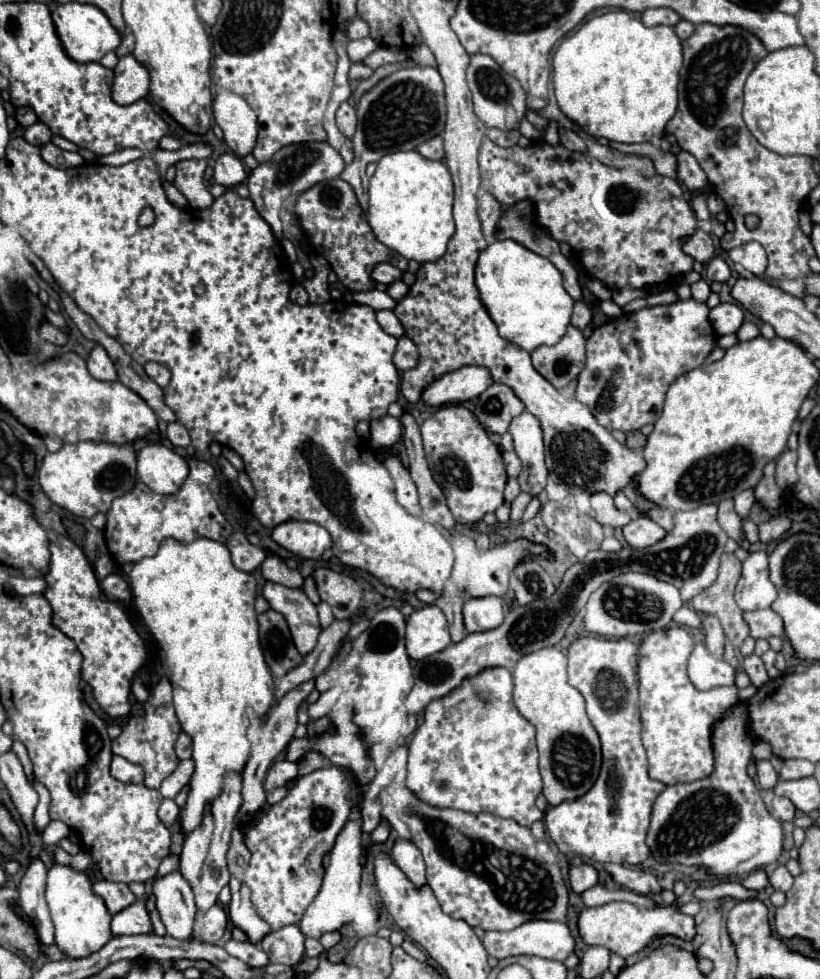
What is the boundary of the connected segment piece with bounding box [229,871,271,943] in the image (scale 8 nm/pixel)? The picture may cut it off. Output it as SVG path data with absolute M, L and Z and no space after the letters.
M241 871L231 873L229 887L231 887L233 899L229 903L229 915L231 915L233 923L247 933L251 943L259 943L271 929L259 917L259 913L253 909L253 905L249 901L249 887L239 877L241 877Z

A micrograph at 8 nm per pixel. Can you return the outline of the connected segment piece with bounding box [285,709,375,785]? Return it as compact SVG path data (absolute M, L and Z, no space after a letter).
M335 709L333 713L333 725L335 725L335 735L321 735L321 737L315 737L315 739L293 739L287 747L287 753L285 753L285 759L287 761L299 761L307 751L319 751L321 755L325 755L333 765L339 765L343 769L349 769L355 779L361 783L361 785L367 785L373 777L375 777L375 767L373 767L373 761L367 757L367 751L363 749L363 741L359 737L359 729L351 723L351 711L349 709Z

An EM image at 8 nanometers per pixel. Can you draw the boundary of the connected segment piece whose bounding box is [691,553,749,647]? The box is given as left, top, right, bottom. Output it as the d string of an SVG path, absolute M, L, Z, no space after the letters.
M725 553L721 557L719 577L713 585L703 589L697 597L691 599L693 607L701 613L715 615L721 621L721 627L733 647L741 647L745 637L749 637L749 625L743 619L743 611L737 607L733 599L733 589L741 575L741 561L733 553Z

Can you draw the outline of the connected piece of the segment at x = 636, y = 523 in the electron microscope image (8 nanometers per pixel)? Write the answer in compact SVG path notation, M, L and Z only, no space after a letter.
M635 517L629 525L623 527L623 535L631 547L645 549L661 541L661 537L665 537L665 529L661 529L655 521L649 521L647 517Z

